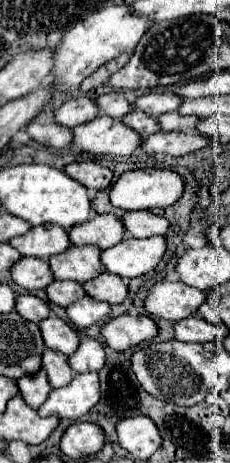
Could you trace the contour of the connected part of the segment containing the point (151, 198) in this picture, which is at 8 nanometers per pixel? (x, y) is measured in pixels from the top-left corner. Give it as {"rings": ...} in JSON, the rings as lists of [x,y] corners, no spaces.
{"rings":[[[145,168],[119,176],[111,188],[111,204],[123,210],[153,210],[171,206],[183,192],[183,180],[173,170]]]}

